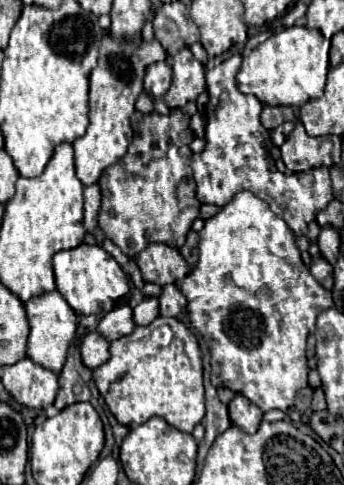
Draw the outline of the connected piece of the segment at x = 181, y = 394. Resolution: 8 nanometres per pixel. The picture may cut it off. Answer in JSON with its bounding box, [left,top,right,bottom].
[92,317,204,433]

